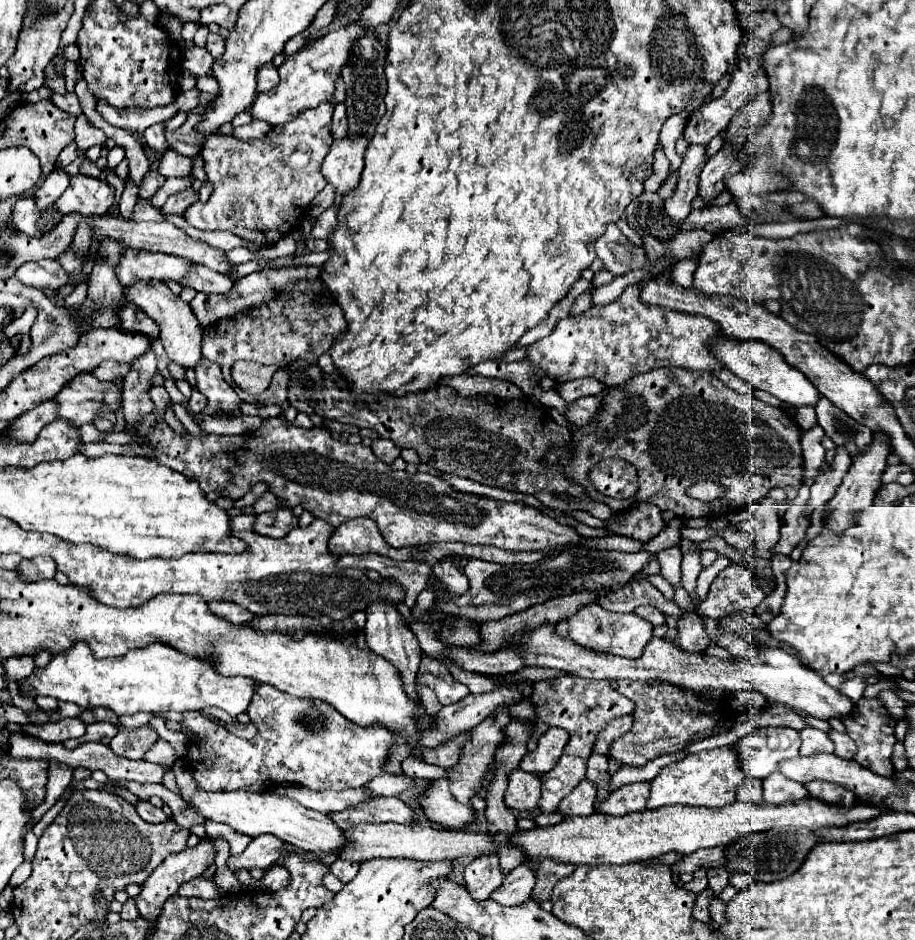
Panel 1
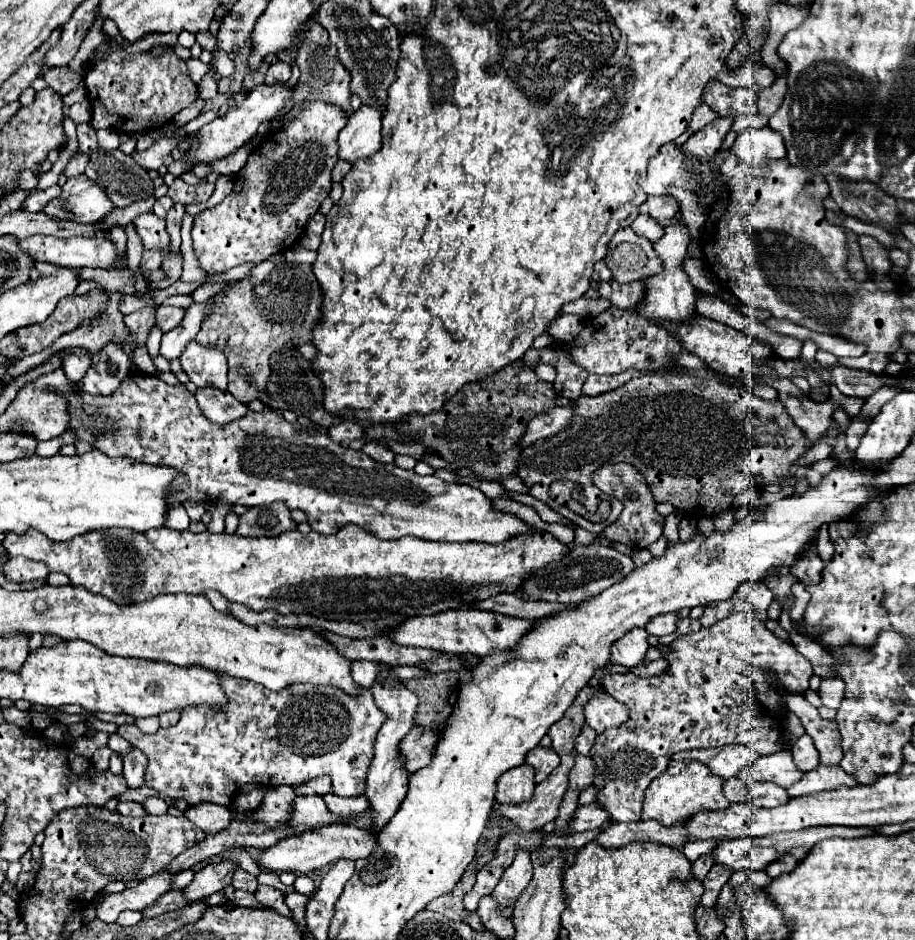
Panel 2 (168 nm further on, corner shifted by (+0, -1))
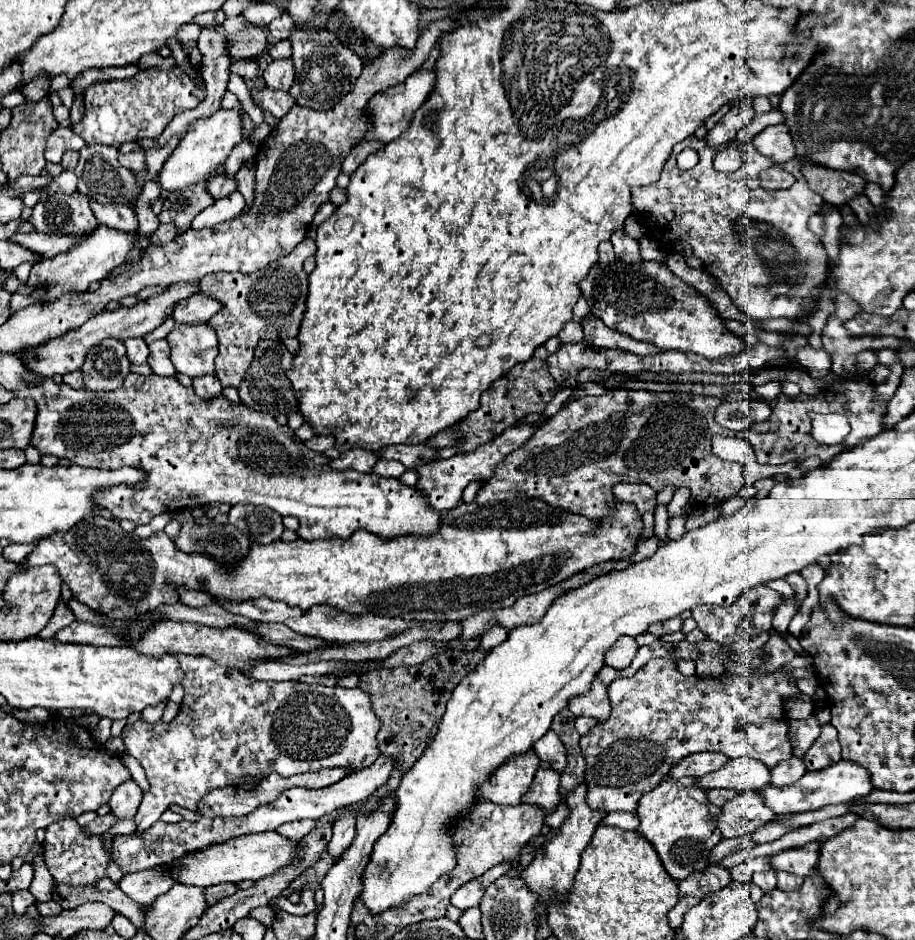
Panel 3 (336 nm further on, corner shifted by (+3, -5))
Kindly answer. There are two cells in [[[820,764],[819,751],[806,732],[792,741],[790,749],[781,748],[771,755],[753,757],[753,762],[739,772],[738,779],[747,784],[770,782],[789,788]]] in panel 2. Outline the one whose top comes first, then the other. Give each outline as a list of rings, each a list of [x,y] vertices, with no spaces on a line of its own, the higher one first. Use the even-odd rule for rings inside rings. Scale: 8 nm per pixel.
[[[807,732],[792,741],[790,751],[793,762],[800,771],[811,772],[821,764],[819,751],[816,751],[812,738]]]
[[[781,748],[771,755],[753,757],[753,762],[739,772],[738,779],[747,784],[770,782],[789,788],[805,773],[795,766],[790,749]]]

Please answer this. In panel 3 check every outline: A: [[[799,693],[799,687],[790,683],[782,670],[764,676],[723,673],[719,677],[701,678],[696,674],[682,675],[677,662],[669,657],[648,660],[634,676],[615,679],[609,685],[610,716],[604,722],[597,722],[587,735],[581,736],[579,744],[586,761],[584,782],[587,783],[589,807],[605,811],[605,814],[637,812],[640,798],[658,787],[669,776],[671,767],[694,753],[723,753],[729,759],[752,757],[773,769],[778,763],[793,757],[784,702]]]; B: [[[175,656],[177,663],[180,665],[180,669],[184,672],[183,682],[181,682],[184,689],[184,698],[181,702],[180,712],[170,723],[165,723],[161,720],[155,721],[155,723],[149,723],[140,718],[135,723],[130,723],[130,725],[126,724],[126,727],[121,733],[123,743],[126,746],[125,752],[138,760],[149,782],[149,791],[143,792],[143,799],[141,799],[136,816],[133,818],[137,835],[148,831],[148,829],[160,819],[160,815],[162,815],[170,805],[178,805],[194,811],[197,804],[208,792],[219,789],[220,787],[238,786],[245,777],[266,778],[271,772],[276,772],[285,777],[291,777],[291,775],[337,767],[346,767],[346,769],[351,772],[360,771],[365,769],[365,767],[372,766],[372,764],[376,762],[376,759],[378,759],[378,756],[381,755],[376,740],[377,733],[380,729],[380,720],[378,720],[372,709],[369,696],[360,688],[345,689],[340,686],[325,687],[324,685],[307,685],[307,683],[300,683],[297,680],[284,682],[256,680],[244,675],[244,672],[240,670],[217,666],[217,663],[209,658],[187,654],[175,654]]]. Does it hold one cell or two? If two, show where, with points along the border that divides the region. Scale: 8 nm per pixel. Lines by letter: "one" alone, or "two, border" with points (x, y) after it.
A: one
B: one

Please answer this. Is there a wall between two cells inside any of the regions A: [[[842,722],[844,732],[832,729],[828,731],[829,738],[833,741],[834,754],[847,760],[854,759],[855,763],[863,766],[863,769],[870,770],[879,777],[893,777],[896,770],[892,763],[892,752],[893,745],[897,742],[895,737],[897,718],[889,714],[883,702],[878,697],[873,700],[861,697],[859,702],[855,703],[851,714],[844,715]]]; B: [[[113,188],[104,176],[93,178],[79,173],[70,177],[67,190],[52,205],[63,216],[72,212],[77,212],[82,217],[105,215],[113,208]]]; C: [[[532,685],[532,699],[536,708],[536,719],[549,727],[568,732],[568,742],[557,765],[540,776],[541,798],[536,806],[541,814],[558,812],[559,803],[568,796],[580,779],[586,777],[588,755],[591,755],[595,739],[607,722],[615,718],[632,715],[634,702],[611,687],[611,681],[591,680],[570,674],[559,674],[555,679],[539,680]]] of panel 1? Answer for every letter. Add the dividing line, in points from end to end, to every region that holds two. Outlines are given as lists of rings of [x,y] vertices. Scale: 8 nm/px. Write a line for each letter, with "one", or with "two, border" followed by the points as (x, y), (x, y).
A: two, border (843, 732), (855, 745), (854, 759)
B: one
C: one

